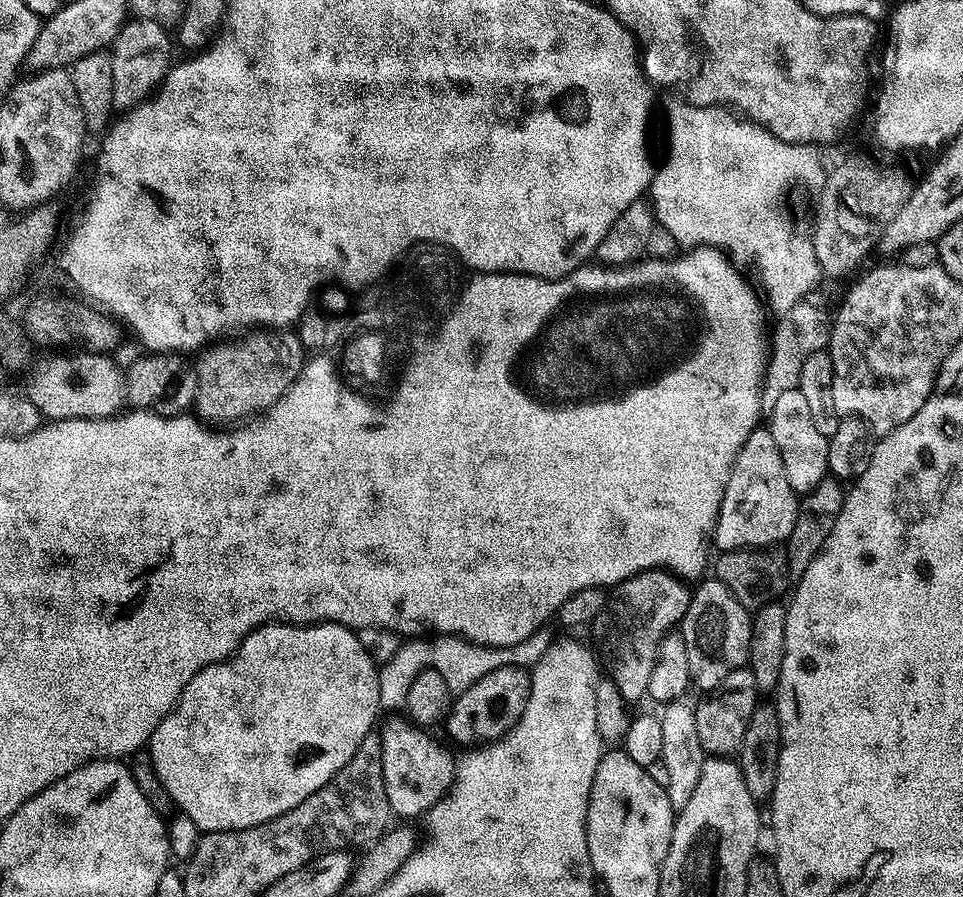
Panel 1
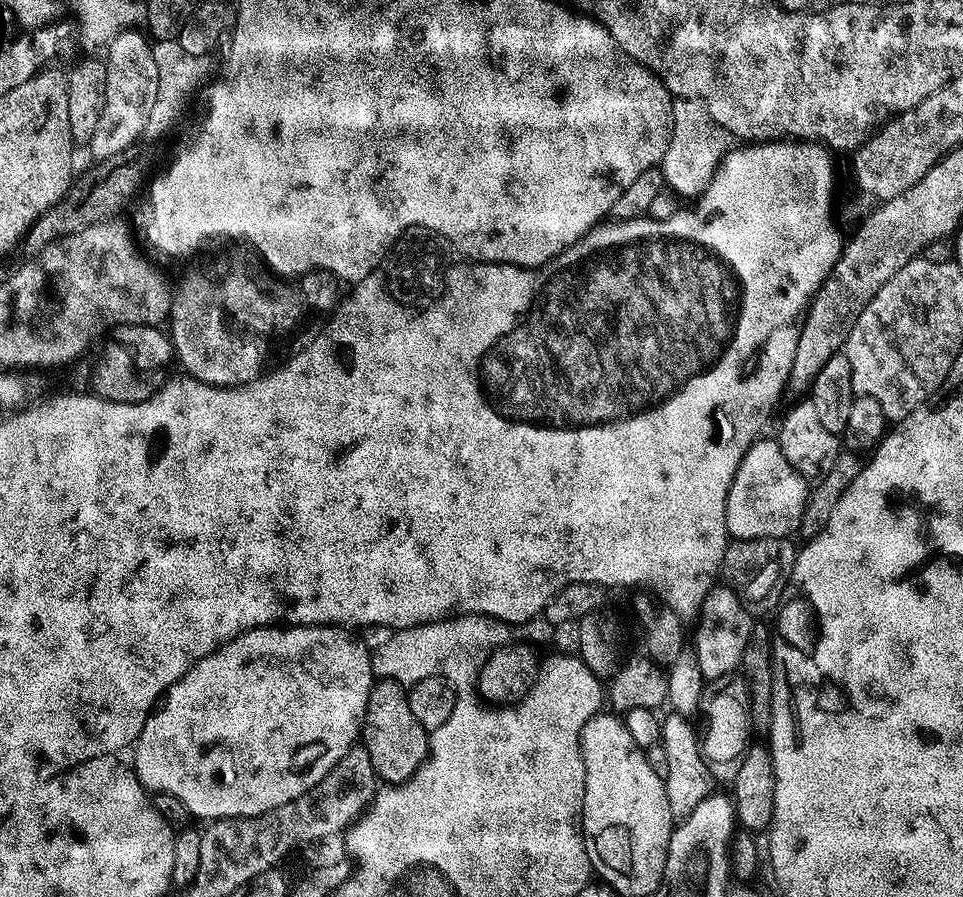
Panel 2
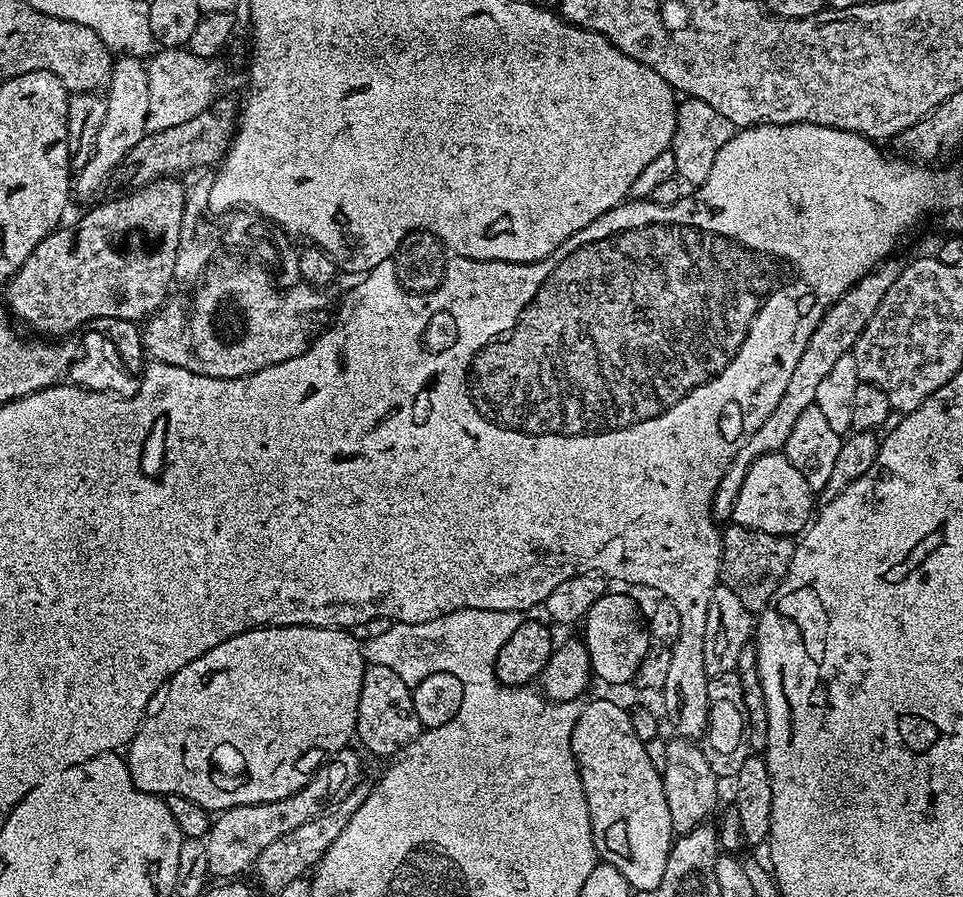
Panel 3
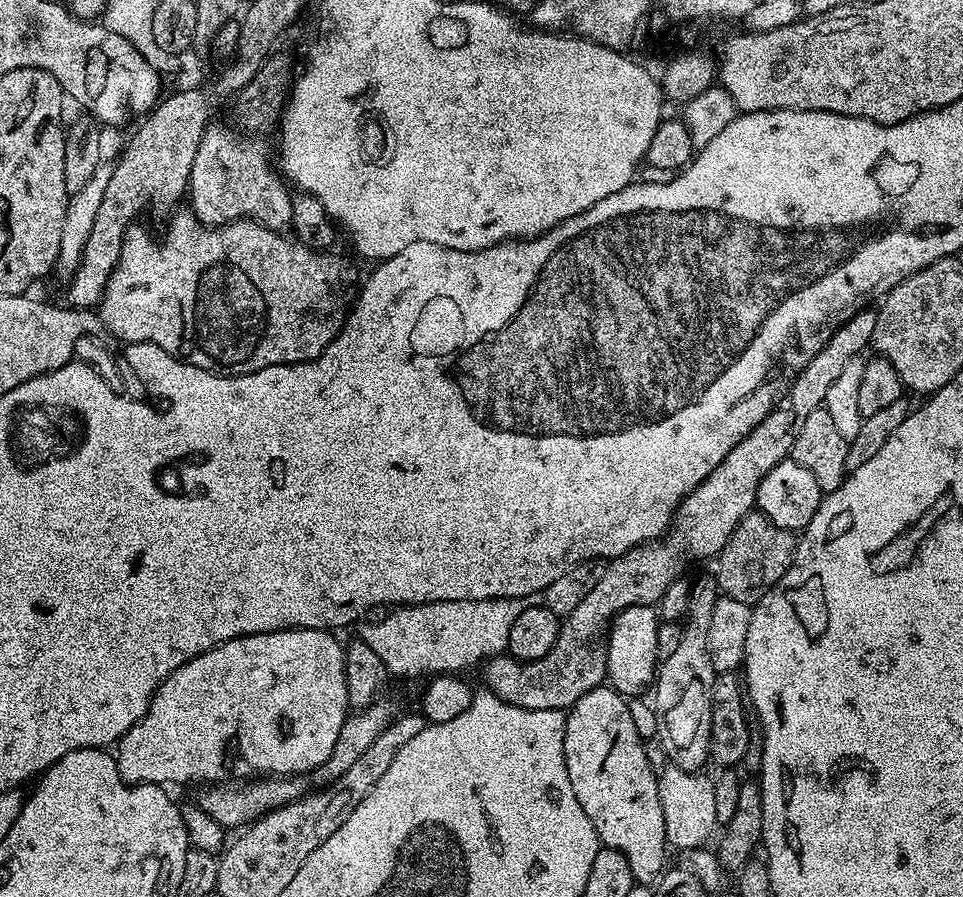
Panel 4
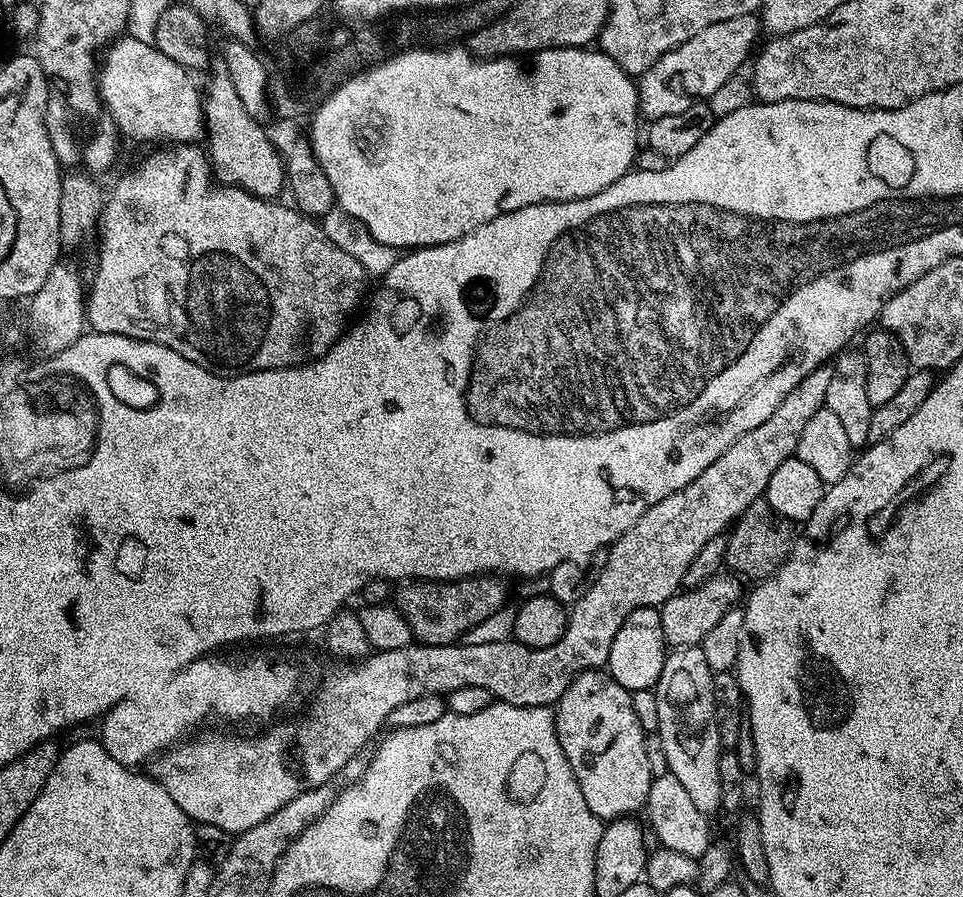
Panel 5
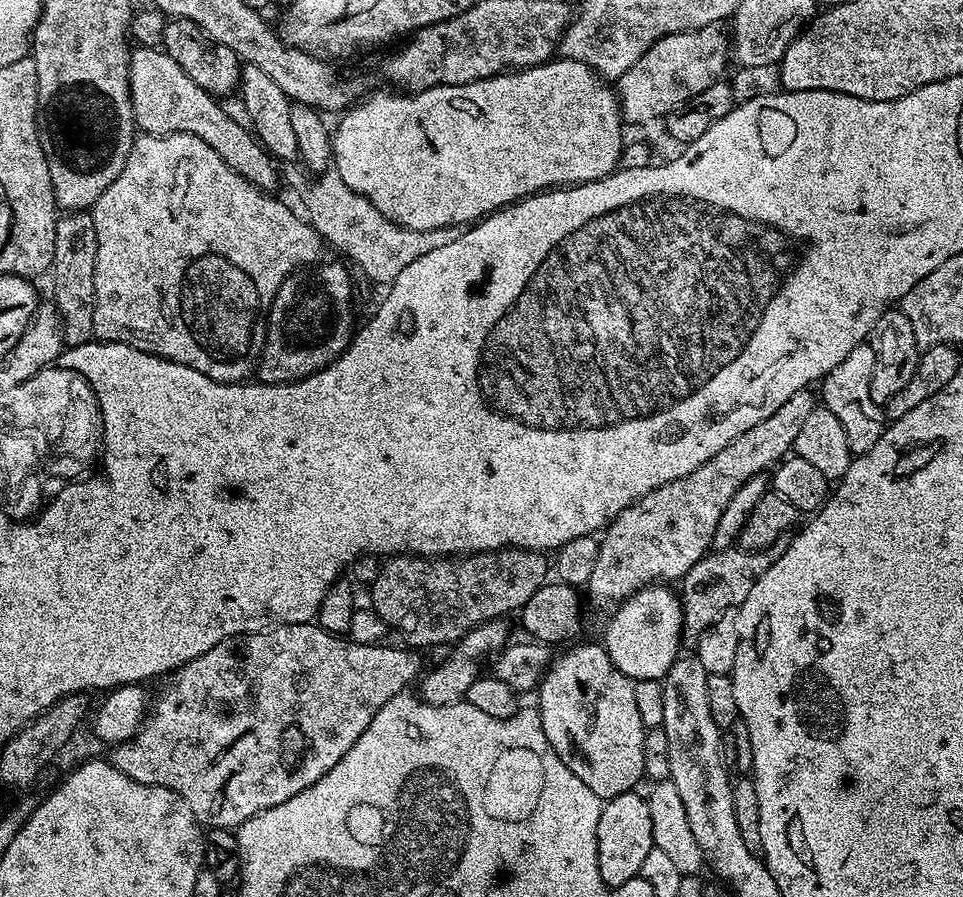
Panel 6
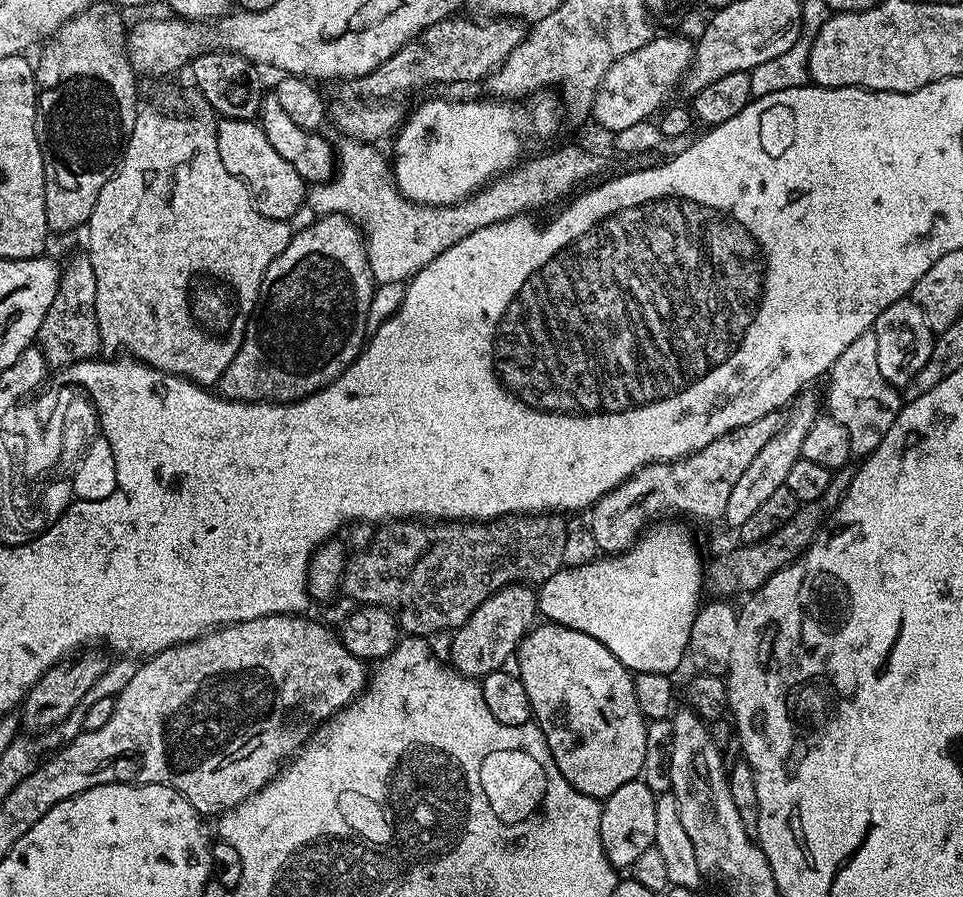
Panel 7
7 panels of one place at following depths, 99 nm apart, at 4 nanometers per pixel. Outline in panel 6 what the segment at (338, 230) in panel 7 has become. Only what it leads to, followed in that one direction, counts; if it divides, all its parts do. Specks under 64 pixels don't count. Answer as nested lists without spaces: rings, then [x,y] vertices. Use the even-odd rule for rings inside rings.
[[[336,260],[323,264],[287,276],[280,289],[274,294],[274,302],[266,313],[264,349],[261,350],[260,359],[254,369],[255,375],[260,375],[257,377],[263,383],[291,384],[293,380],[301,380],[310,374],[320,372],[340,357],[351,344],[354,335],[352,276]]]

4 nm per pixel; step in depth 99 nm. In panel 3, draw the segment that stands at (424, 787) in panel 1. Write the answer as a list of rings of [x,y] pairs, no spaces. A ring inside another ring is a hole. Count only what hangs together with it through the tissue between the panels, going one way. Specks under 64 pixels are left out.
[[[368,664],[362,674],[362,694],[358,694],[355,739],[364,743],[365,753],[392,756],[403,753],[420,736],[418,714],[414,714],[412,688],[387,666]]]

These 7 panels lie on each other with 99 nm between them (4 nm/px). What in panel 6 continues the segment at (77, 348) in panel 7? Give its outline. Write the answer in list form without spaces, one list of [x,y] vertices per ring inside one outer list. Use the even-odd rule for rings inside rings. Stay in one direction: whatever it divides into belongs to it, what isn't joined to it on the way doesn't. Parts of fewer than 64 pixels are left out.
[[[65,211],[56,222],[56,241],[50,276],[56,279],[56,312],[60,315],[60,329],[65,345],[87,344],[94,336],[94,262],[98,258],[98,242],[91,211]]]

